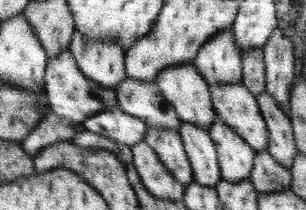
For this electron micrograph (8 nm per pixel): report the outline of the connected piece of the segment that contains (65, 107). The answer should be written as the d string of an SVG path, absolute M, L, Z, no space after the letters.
M70 45L68 49L58 55L58 58L50 58L46 65L46 91L47 102L51 113L60 117L66 117L77 126L81 125L92 115L100 113L100 110L110 109L118 105L116 92L113 89L102 89L99 83L87 78L78 67L72 55Z

